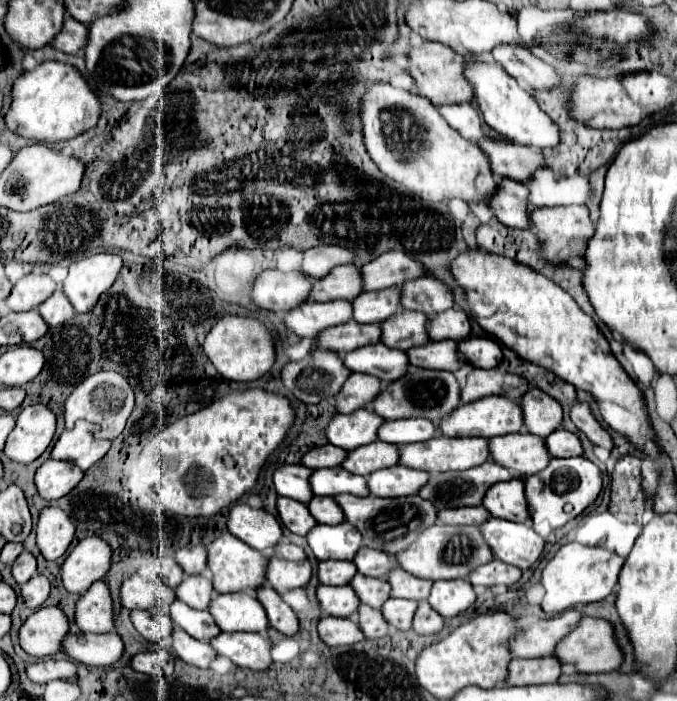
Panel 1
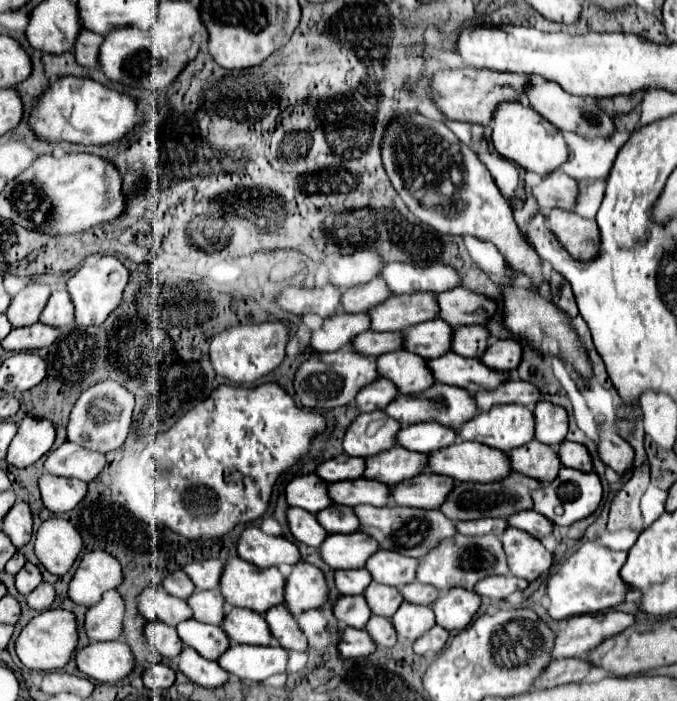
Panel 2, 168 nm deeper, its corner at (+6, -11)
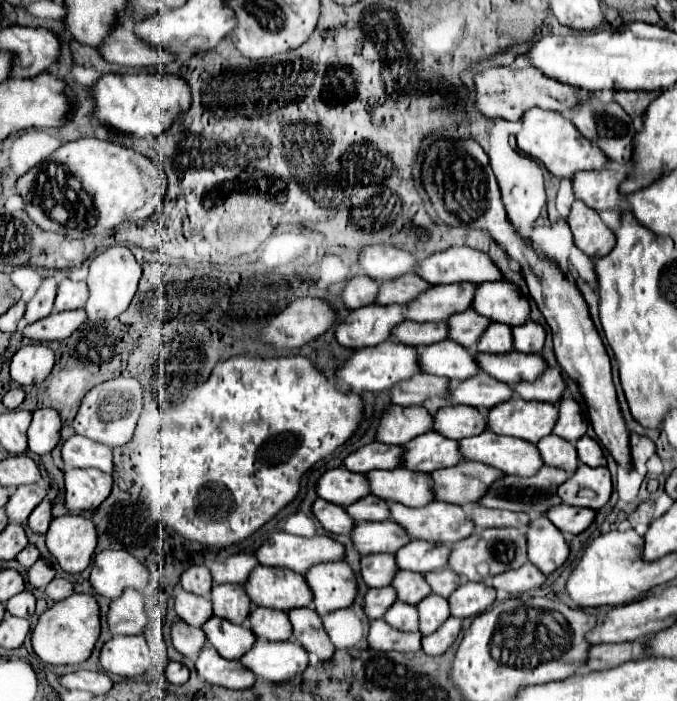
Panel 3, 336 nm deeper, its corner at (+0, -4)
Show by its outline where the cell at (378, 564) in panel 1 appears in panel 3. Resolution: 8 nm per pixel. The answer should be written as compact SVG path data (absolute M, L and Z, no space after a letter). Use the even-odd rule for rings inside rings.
M411 541L395 553L397 567L401 571L429 573L445 567L449 557L449 545L429 545L429 541Z

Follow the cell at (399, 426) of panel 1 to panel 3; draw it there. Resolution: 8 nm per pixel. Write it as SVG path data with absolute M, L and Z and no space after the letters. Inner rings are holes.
M447 405L433 415L431 431L447 439L465 439L485 431L485 415L467 405Z

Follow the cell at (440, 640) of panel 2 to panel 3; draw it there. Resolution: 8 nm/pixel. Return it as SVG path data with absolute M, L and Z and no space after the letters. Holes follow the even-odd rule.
M449 617L435 633L425 635L425 637L421 639L423 651L425 651L427 655L441 655L441 653L445 653L445 651L453 645L453 641L457 639L459 629L461 629L461 619Z

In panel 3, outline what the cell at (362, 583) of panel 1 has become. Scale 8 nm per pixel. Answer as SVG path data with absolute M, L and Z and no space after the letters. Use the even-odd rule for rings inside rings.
M399 571L393 581L391 587L397 593L397 599L409 605L417 605L417 601L421 601L421 597L429 595L429 585L425 585L423 575L419 573L409 573L409 571Z

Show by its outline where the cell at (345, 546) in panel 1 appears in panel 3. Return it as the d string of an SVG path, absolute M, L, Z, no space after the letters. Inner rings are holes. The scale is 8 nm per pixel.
M359 521L349 533L355 549L361 555L371 555L371 553L395 553L401 545L409 543L405 537L405 531L393 521Z

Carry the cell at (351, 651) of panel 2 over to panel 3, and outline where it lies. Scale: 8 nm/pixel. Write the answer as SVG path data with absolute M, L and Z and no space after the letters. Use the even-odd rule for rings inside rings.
M383 619L369 625L367 643L375 651L417 651L421 649L421 633L397 633Z

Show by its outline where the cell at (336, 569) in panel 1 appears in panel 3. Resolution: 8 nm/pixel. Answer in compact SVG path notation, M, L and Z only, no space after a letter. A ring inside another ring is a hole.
M379 553L361 557L361 577L367 587L385 587L389 585L389 577L397 573L397 565L393 561L393 555Z

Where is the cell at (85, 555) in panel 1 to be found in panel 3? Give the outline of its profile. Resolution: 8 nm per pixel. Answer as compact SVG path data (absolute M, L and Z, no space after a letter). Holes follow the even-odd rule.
M105 549L95 555L89 583L97 595L119 597L123 589L143 589L149 583L149 569L127 551Z

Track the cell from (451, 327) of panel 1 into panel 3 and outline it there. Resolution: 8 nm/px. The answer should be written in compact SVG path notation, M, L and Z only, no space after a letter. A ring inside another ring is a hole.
M491 323L483 335L477 341L477 351L485 353L505 353L513 351L513 337L511 337L511 327L501 325L501 323Z

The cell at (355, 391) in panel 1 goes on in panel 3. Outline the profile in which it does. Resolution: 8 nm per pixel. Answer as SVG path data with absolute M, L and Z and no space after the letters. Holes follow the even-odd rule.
M417 373L407 381L395 383L389 389L389 397L391 397L391 403L395 405L421 405L425 399L441 397L445 389L447 389L445 377Z

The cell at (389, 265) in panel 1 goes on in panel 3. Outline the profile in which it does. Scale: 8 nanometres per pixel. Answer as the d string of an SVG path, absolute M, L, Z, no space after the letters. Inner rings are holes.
M451 247L447 251L417 261L415 275L431 285L459 281L481 283L501 279L501 273L493 265L493 261L483 251L469 247Z

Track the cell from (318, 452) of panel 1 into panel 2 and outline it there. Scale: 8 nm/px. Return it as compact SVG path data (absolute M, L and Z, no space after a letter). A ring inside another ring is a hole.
M339 454L327 462L323 462L317 468L317 476L327 480L329 484L339 482L339 480L355 480L363 476L365 468L365 458L351 458L347 454Z

